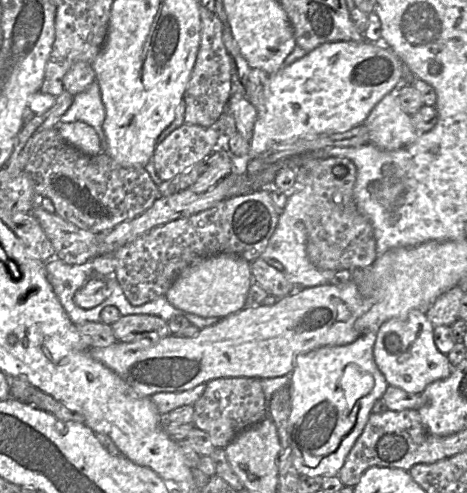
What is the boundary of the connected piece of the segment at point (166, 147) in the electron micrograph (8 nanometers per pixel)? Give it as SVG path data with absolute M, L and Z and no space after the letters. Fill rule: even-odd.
M217 121L210 127L183 124L157 143L151 162L159 179L167 181L218 148L223 148L223 134L217 128Z

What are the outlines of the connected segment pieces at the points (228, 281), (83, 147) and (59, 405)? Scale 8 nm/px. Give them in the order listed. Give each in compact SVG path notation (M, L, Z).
M219 253L190 264L165 294L175 308L204 318L224 318L241 311L253 283L250 262L232 253Z
M86 122L59 123L56 126L60 136L72 147L85 155L102 152L101 141L95 129Z
M24 377L10 380L10 394L10 398L49 412L60 420L85 424L85 418L81 413L70 409L64 402L58 401L51 395L34 387Z

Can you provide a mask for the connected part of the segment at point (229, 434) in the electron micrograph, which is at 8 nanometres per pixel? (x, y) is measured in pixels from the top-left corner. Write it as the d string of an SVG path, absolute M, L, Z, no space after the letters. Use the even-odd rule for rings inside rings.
M217 378L206 383L205 391L193 405L193 425L209 434L216 448L225 448L242 431L267 417L267 400L260 380L257 378Z

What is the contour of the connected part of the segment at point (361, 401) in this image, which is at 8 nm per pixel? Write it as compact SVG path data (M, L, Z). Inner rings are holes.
M365 332L353 343L344 346L326 346L297 356L295 367L290 374L292 409L289 416L289 438L293 465L301 476L338 476L346 457L362 434L376 401L381 400L388 383L378 369L373 347L376 332ZM306 455L320 457L316 467L305 464Z

